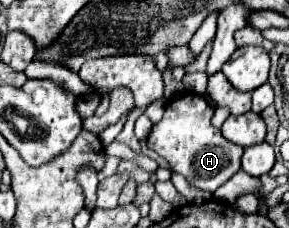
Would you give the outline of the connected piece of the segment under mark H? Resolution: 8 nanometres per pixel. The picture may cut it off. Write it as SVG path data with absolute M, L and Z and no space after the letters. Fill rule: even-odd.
M187 92L185 96L167 104L163 118L151 128L147 146L159 156L163 156L171 164L173 172L183 174L189 184L213 194L241 168L243 148L235 146L233 142L227 142L221 136L221 130L211 126L211 116L213 106L205 100L205 96Z

